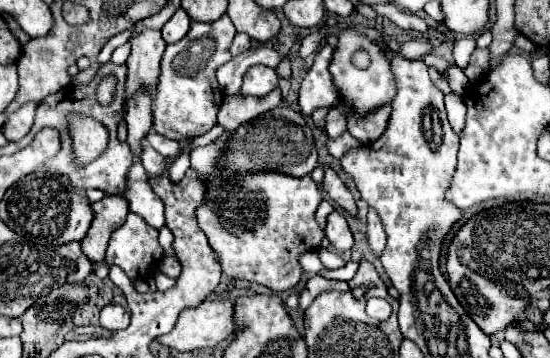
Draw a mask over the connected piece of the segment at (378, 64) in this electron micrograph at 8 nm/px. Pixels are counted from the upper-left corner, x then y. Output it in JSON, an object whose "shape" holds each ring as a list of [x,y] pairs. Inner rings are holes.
{"shape":[[[345,30],[341,36],[339,36],[339,46],[335,48],[335,54],[333,54],[333,60],[329,64],[329,72],[333,76],[333,82],[337,82],[337,88],[341,92],[341,96],[349,102],[349,106],[359,112],[359,114],[367,114],[371,112],[373,108],[379,108],[387,102],[391,102],[391,98],[395,96],[395,82],[393,82],[393,76],[391,76],[391,70],[389,70],[389,60],[387,56],[381,52],[381,48],[373,42],[369,42],[363,34],[355,32],[355,30]],[[359,50],[365,50],[371,58],[371,66],[367,70],[359,70],[351,60],[353,60],[353,54],[359,52]]]}

